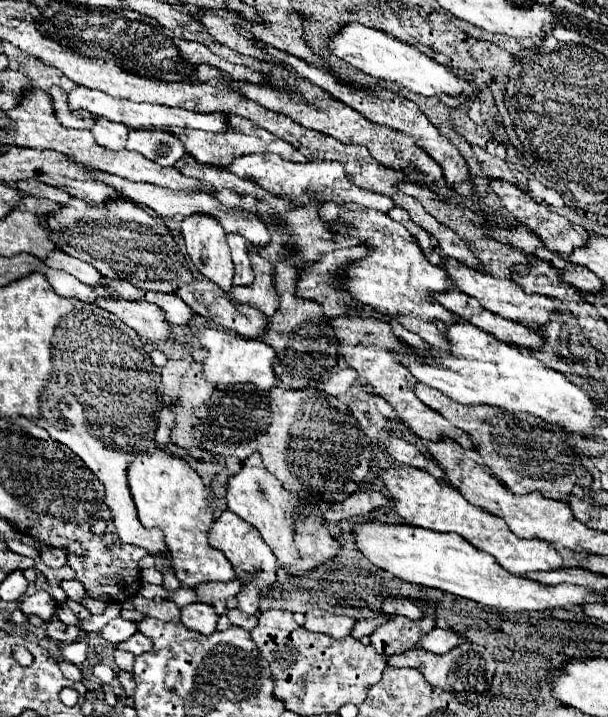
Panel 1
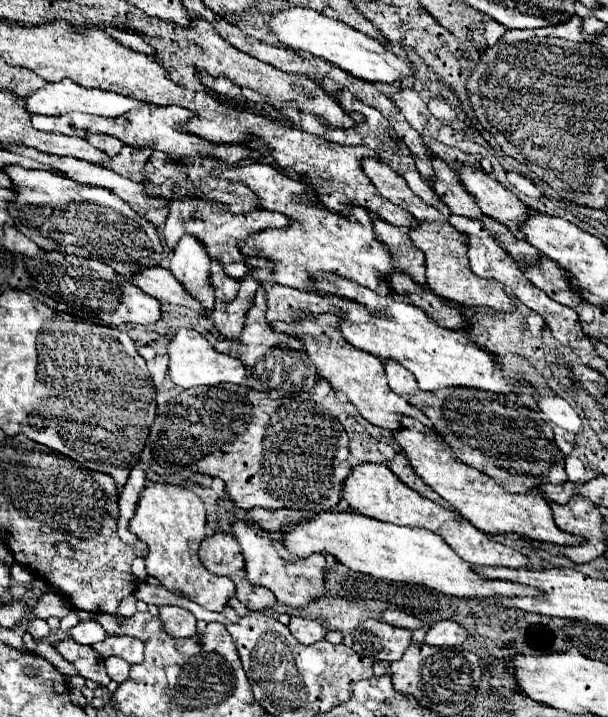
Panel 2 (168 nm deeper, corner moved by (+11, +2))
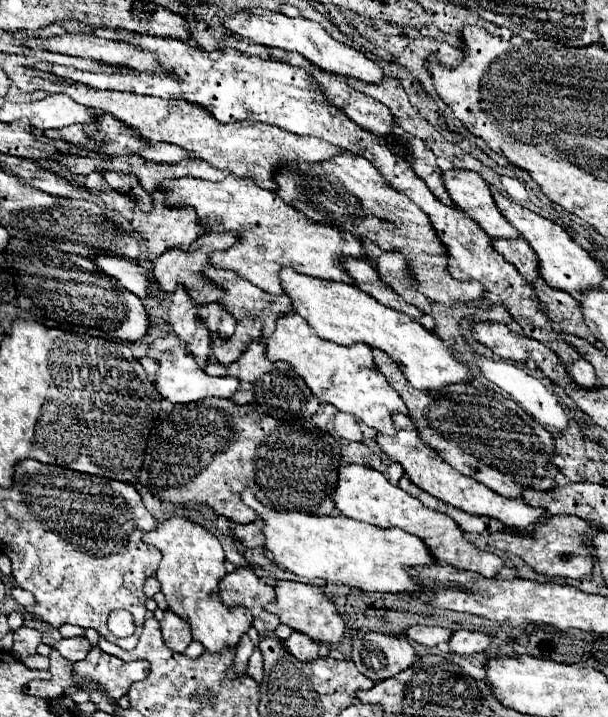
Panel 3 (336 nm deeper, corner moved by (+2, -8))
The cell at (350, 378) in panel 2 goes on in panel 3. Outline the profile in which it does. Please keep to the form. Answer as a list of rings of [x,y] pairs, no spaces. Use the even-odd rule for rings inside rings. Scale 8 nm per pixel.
[[[295,312],[277,320],[277,328],[271,338],[267,338],[267,358],[271,362],[285,360],[293,366],[293,370],[307,382],[319,402],[329,402],[339,408],[339,412],[347,412],[357,416],[367,426],[375,428],[381,434],[393,434],[393,412],[407,414],[407,406],[401,396],[389,386],[387,378],[377,370],[373,362],[373,350],[365,344],[357,346],[341,346],[313,334],[313,328]]]

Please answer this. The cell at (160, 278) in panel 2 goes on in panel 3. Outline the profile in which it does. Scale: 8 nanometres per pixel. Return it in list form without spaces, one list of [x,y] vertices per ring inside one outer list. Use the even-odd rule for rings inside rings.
[[[97,256],[93,262],[99,266],[101,272],[113,276],[119,280],[121,286],[125,286],[129,292],[137,294],[139,298],[149,298],[149,274],[145,268],[141,268],[137,262],[131,262],[127,258],[117,256]]]

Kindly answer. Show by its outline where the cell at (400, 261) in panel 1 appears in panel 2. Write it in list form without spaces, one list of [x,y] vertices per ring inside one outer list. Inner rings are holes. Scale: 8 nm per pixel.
[[[268,164],[226,166],[226,168],[220,166],[212,174],[228,182],[248,186],[258,198],[258,208],[280,212],[290,220],[286,228],[266,228],[262,232],[248,236],[248,240],[242,240],[238,244],[238,250],[244,256],[268,258],[274,264],[272,276],[276,284],[302,290],[304,284],[308,284],[308,272],[332,272],[356,280],[358,284],[370,288],[372,292],[380,292],[380,296],[392,294],[386,276],[396,268],[392,264],[392,256],[388,256],[388,250],[376,240],[368,212],[364,212],[362,208],[352,208],[350,216],[340,216],[322,206],[316,206],[314,202],[298,202],[302,194],[310,194],[310,188],[306,184],[280,176],[280,172],[270,168]]]

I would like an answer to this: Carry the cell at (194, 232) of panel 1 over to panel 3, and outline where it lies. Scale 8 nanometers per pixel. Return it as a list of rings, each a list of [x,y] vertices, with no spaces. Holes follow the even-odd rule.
[[[177,286],[171,298],[171,306],[169,306],[169,324],[173,332],[183,342],[187,342],[187,350],[195,356],[199,366],[205,368],[205,360],[211,354],[213,338],[211,338],[209,328],[201,324],[197,310],[199,306],[193,302],[185,286]]]

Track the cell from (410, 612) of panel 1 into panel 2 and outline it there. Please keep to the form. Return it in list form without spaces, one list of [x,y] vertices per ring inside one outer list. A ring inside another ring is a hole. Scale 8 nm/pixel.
[[[386,610],[386,612],[382,614],[382,620],[388,622],[388,624],[392,624],[392,626],[406,628],[406,630],[416,630],[416,628],[422,628],[422,626],[424,626],[422,620],[410,616],[410,614],[402,612],[402,610]]]

